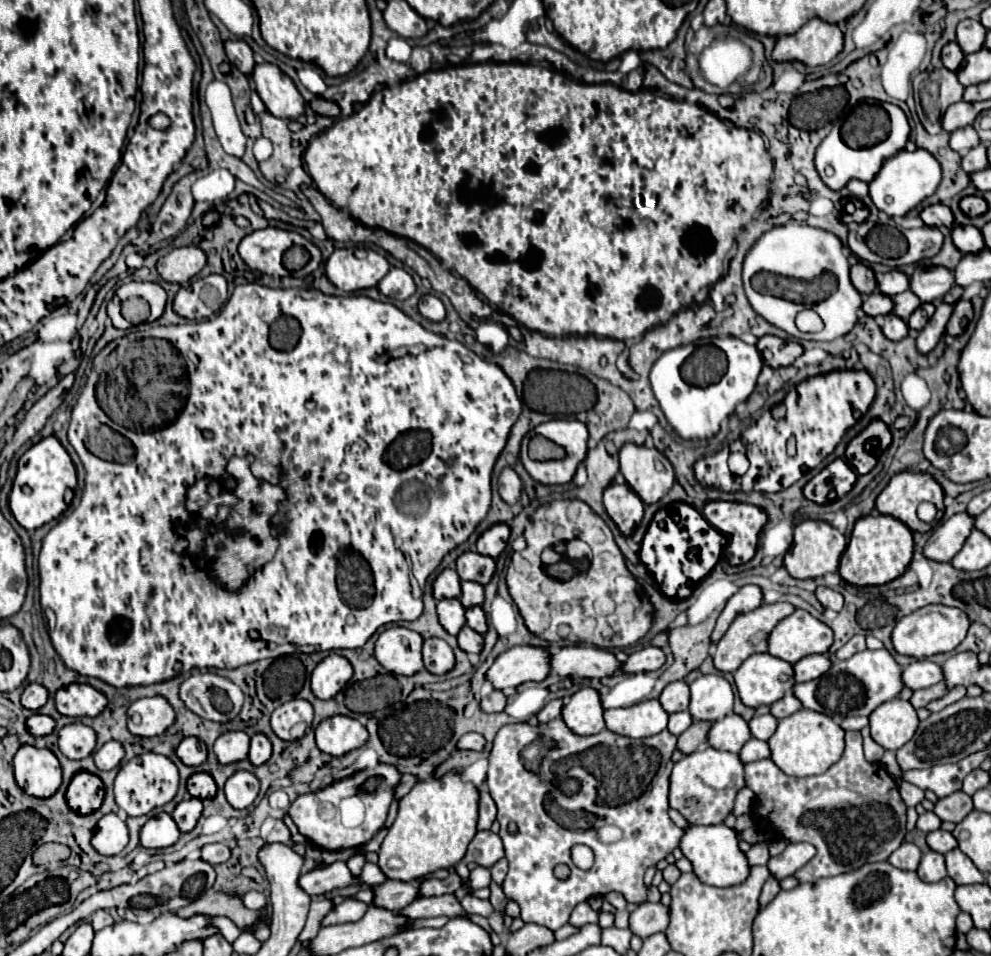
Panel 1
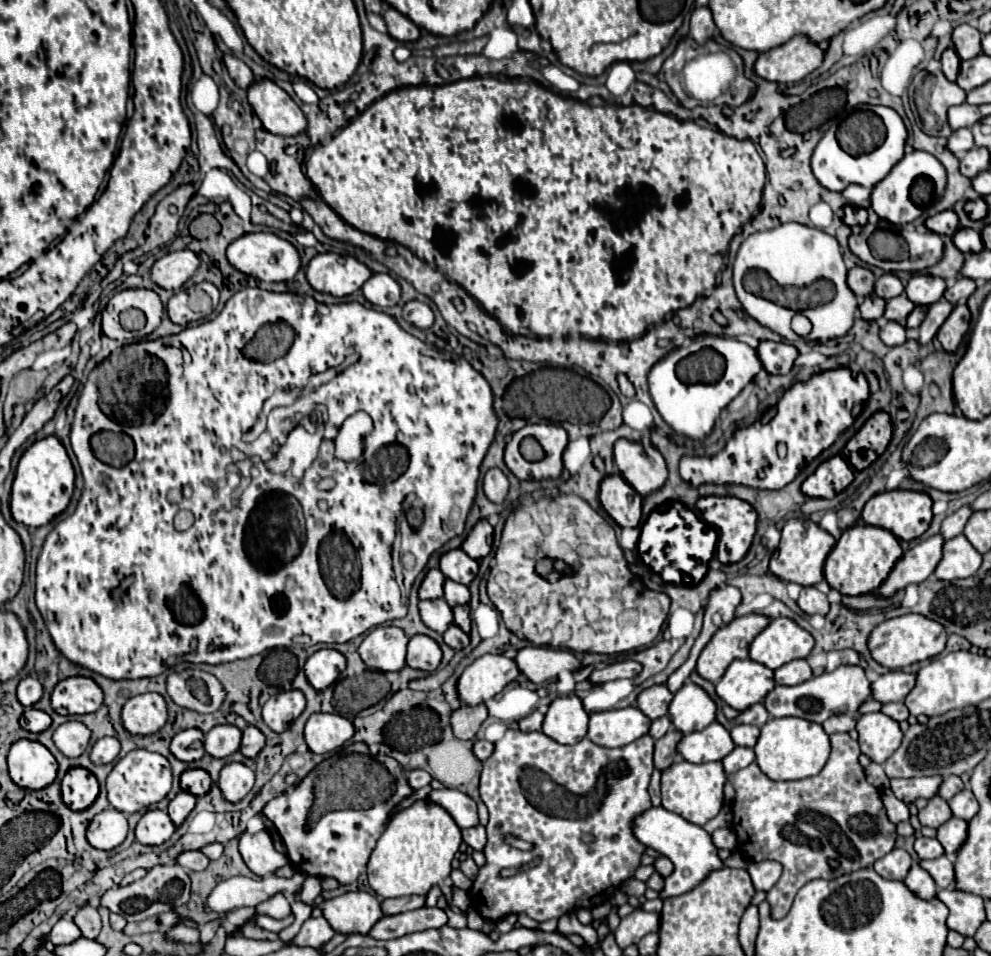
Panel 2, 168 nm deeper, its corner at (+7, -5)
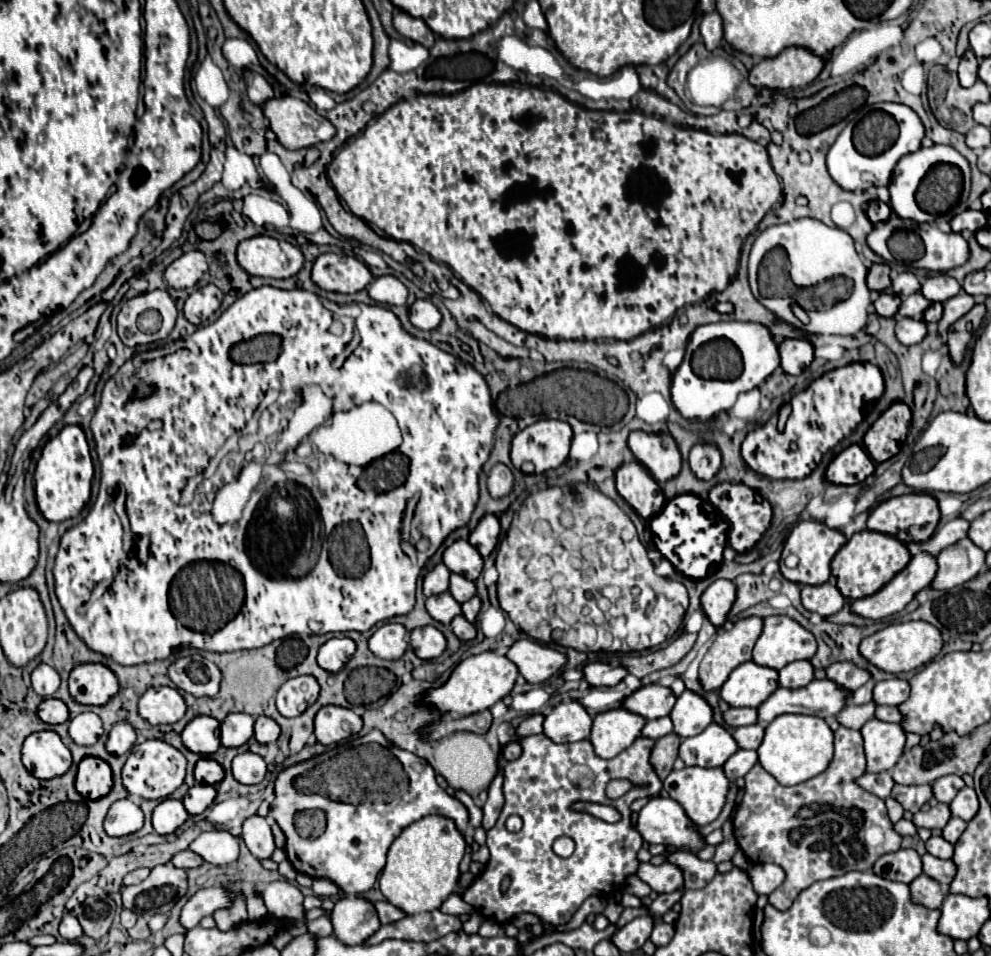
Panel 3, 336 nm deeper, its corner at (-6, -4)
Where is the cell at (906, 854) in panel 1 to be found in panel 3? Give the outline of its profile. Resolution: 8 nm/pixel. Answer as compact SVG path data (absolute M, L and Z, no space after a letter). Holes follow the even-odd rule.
M899 849L893 853L881 855L871 869L875 875L899 881L899 883L911 883L915 877L923 873L921 869L921 857L915 849Z

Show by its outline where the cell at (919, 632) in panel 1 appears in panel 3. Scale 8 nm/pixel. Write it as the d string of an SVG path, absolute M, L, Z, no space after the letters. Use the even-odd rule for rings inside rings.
M907 621L907 623L897 623L889 625L869 637L865 637L859 645L859 653L875 667L887 671L887 673L905 673L913 671L927 661L935 659L937 653L943 647L943 639L939 637L939 629L935 629L931 623L925 621Z

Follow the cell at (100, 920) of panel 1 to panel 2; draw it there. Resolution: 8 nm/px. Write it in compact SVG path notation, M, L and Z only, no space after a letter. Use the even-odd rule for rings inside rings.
M84 906L80 908L76 914L74 914L74 922L76 926L82 930L82 936L84 938L98 938L100 934L100 928L102 928L102 922L100 922L100 914L96 908L92 906Z

